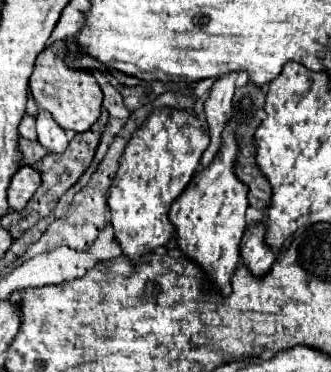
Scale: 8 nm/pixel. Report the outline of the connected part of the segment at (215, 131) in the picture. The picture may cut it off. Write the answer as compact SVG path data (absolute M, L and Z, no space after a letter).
M231 72L227 76L221 76L219 80L215 80L209 98L205 100L205 114L207 114L207 124L209 124L209 136L211 136L211 144L205 150L203 158L201 158L201 168L207 166L215 154L221 148L221 132L225 128L225 124L229 122L229 118L233 118L233 92L235 92L235 78L237 74Z

